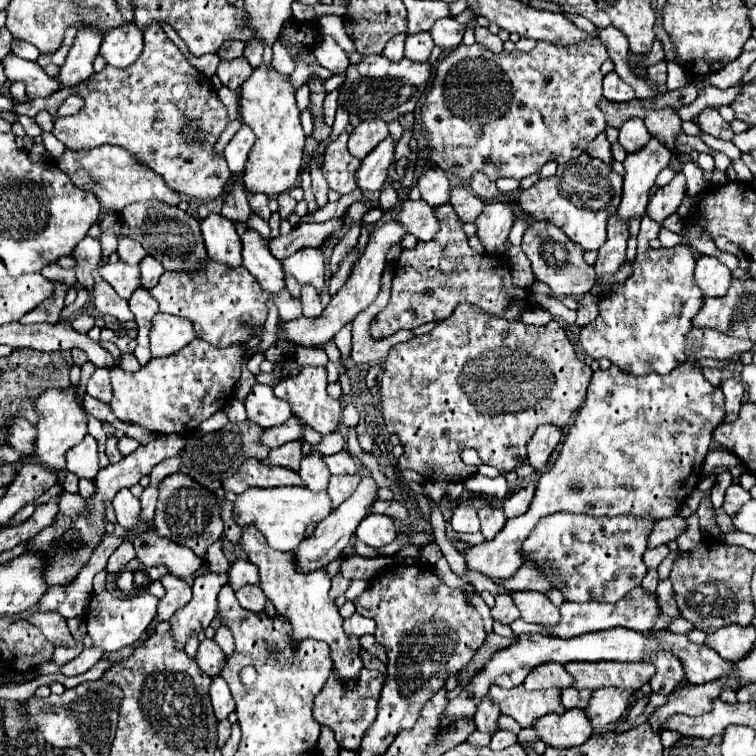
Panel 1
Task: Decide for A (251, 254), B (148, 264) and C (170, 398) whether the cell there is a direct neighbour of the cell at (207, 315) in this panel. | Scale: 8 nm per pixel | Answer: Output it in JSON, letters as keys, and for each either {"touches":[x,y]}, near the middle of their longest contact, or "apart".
{"A":{"touches":[260,284]},"B":{"touches":[158,281]},"C":{"touches":[217,346]}}

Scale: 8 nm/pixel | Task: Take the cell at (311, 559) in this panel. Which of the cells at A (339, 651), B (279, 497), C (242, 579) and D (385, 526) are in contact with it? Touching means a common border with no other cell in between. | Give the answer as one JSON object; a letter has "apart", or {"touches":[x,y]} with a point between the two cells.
{"A":{"touches":[303,568]},"B":{"touches":[325,516]},"C":"apart","D":{"touches":[360,522]}}

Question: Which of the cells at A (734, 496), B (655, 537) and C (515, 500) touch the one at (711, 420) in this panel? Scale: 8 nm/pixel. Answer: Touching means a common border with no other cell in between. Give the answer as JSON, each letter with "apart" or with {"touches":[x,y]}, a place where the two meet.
{"A":"apart","B":{"touches":[667,518]},"C":{"touches":[530,501]}}

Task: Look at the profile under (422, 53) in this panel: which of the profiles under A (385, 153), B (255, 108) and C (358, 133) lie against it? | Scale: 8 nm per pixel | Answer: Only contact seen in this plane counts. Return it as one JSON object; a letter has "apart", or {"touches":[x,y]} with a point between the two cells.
{"A":"apart","B":"apart","C":"apart"}

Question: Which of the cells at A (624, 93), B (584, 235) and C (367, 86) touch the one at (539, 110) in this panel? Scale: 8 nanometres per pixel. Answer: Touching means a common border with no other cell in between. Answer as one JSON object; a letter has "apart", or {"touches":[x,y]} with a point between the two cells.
{"A":{"touches":[601,87]},"B":{"touches":[572,159]},"C":{"touches":[425,90]}}

